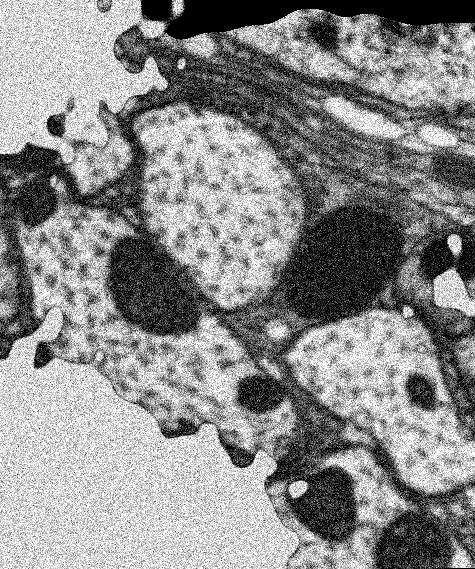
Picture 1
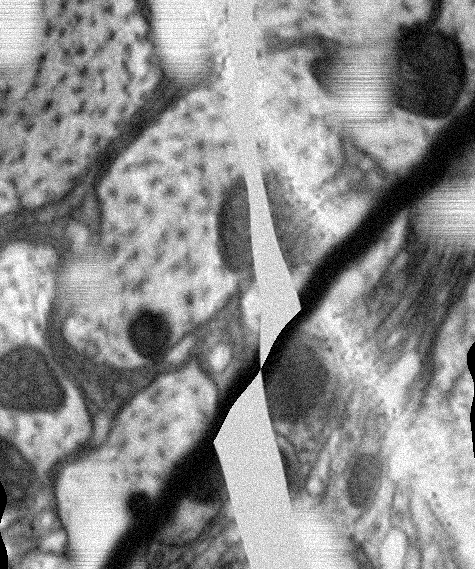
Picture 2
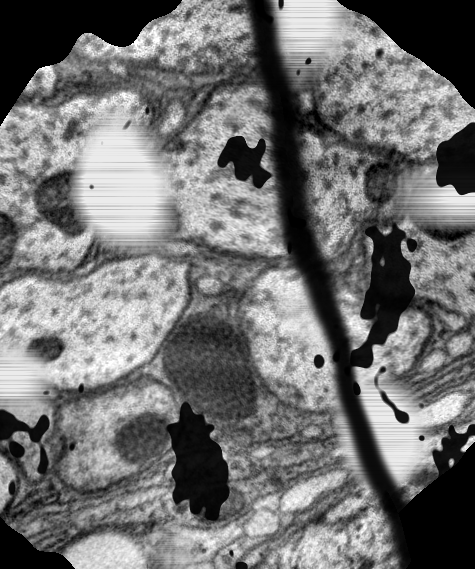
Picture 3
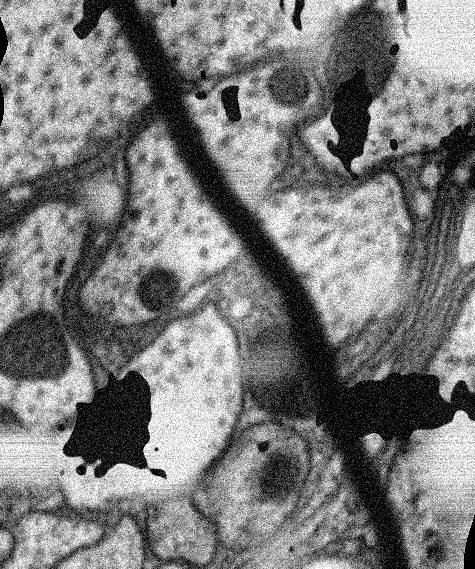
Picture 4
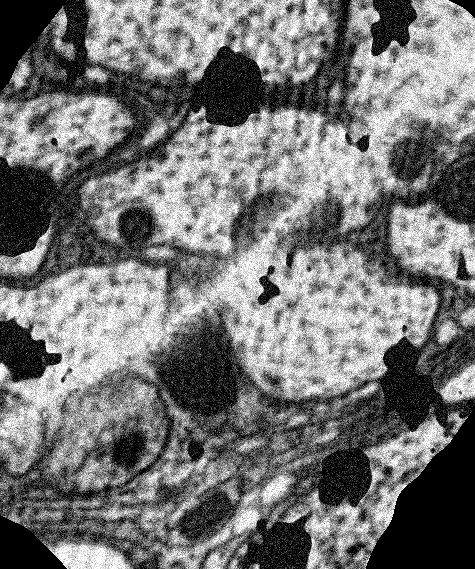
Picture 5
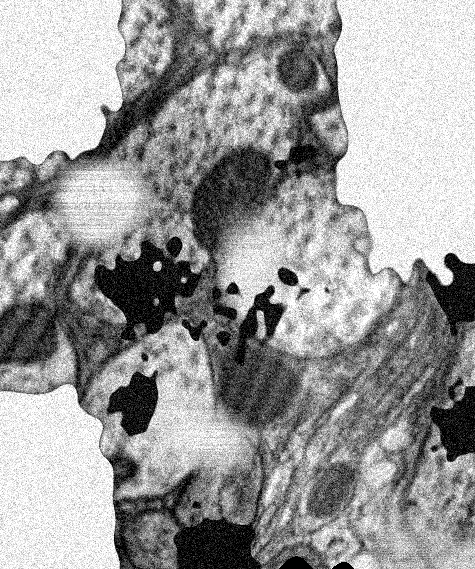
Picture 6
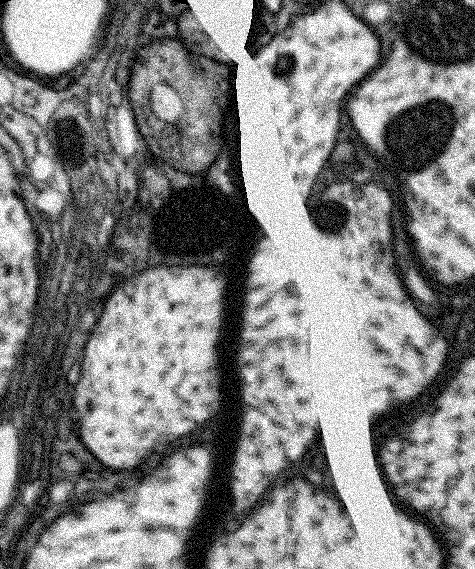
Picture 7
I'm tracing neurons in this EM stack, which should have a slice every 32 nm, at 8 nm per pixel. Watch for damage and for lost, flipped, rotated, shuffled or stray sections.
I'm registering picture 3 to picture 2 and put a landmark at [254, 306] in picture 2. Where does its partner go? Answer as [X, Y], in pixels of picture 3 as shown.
[273, 284]

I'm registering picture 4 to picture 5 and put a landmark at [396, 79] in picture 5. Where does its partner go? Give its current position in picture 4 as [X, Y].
[215, 21]

